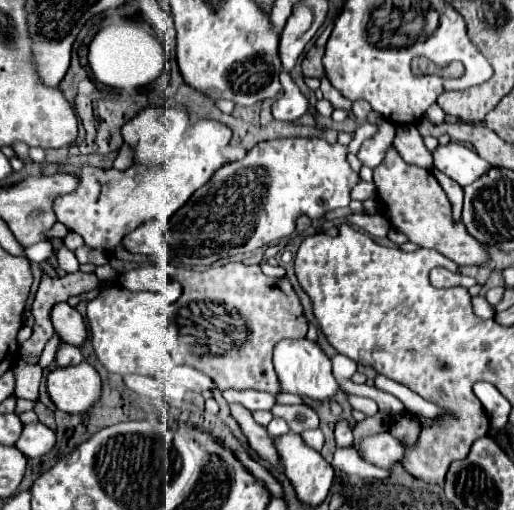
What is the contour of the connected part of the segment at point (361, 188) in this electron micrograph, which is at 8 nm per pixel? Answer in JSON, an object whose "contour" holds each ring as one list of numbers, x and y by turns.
{"contour":[[358,181,356,187,353,187,350,193,351,199,364,201,370,198,377,197,377,189,373,182]]}

